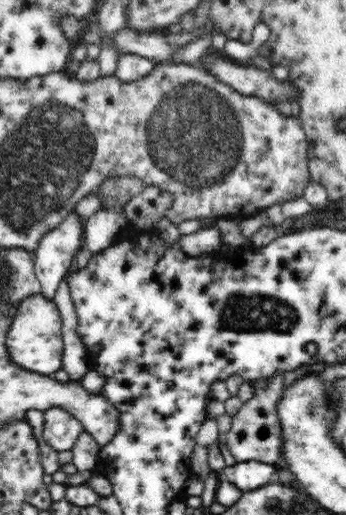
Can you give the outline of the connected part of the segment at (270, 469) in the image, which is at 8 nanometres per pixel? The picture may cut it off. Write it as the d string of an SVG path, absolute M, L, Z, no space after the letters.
M245 461L225 467L221 472L225 480L232 482L242 492L268 485L273 482L276 474L276 464L265 464L259 461Z

